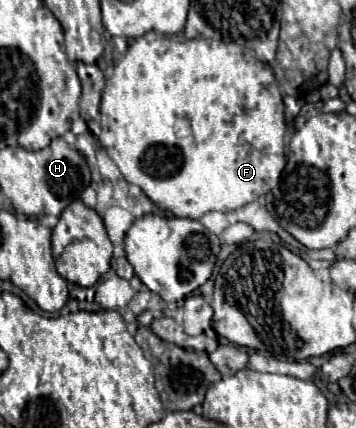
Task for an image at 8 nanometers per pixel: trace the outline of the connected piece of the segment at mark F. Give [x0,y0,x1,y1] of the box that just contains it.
[99,31,285,219]

